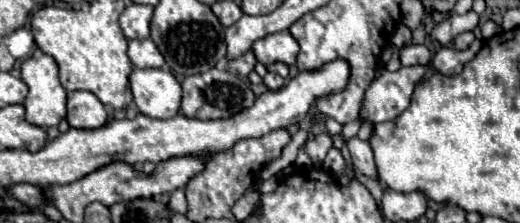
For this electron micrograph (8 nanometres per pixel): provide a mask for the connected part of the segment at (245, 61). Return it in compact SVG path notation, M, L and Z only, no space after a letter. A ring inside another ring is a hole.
M248 51L248 53L244 53L240 59L234 59L232 63L228 63L230 65L230 69L234 69L236 73L240 73L240 75L250 75L252 71L254 71L254 65L256 65L258 61L256 61L256 57L254 57L254 53L252 51Z

